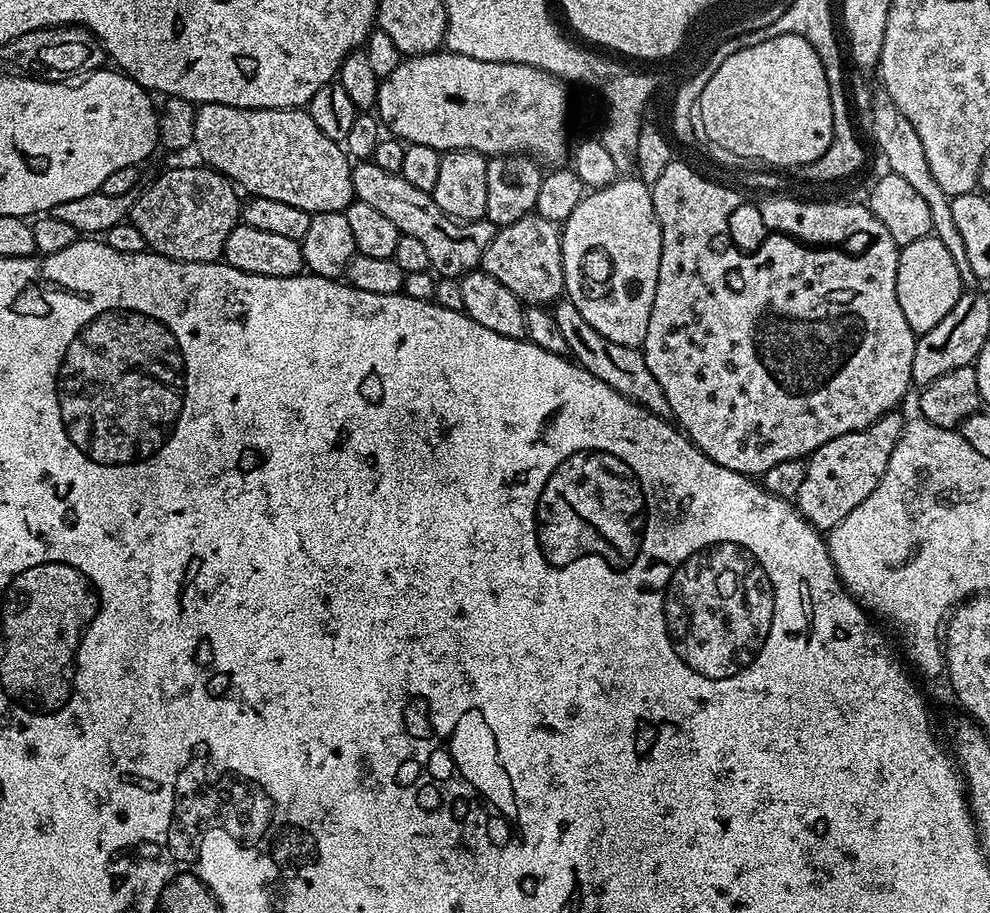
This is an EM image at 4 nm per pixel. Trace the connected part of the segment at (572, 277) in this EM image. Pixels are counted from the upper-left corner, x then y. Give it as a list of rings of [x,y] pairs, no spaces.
[[[617,178],[612,184],[607,184],[605,188],[589,191],[584,200],[578,202],[578,206],[574,206],[574,214],[570,214],[570,218],[564,221],[560,234],[560,245],[562,246],[562,266],[564,267],[564,291],[567,299],[571,300],[572,305],[578,310],[578,314],[582,314],[582,318],[586,318],[586,322],[590,322],[590,326],[594,326],[594,330],[598,330],[598,334],[610,338],[610,342],[640,348],[646,338],[646,326],[650,326],[650,310],[654,306],[654,290],[658,286],[658,266],[662,258],[662,230],[654,210],[651,187],[639,178]]]

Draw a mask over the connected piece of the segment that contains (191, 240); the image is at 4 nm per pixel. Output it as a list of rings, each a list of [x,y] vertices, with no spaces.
[[[199,167],[172,168],[162,173],[140,197],[133,199],[130,209],[130,223],[146,238],[151,251],[187,264],[219,261],[230,230],[241,223],[242,196],[237,185],[220,172]]]

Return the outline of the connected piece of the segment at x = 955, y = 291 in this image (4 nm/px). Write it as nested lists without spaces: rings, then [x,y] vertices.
[[[935,234],[918,238],[918,242],[910,242],[900,248],[896,297],[912,332],[923,334],[934,330],[934,326],[938,326],[938,322],[942,322],[942,318],[946,318],[946,314],[954,310],[954,302],[958,302],[963,291],[965,287],[958,274],[958,266],[954,266],[950,250],[942,246],[942,242]]]

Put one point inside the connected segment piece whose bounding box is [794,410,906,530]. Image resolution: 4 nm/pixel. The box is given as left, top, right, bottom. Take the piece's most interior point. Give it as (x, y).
(843, 472)

